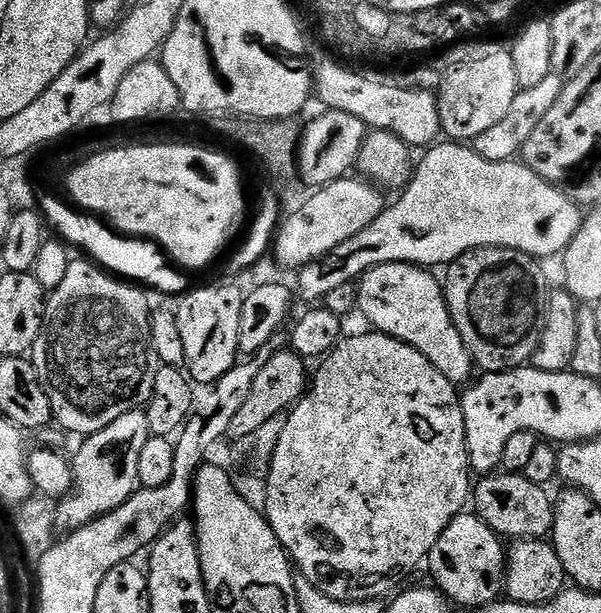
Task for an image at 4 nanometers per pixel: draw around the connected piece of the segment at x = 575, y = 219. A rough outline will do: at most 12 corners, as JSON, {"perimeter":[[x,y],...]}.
{"perimeter":[[435,145],[300,268],[311,305],[389,261],[562,254],[584,210],[522,160]]}

